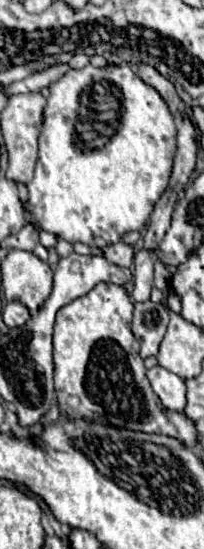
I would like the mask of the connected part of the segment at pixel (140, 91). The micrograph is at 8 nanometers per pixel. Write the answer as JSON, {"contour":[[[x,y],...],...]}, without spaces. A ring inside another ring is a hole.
{"contour":[[[128,64],[68,70],[56,84],[50,86],[50,96],[44,108],[40,158],[34,178],[28,182],[30,212],[42,230],[64,238],[70,244],[114,244],[126,232],[142,230],[146,226],[154,204],[168,188],[174,154],[176,126],[166,102],[160,98],[160,94],[156,94],[156,90],[152,90],[152,86],[144,84]],[[72,130],[76,130],[76,146],[72,146]]]}

